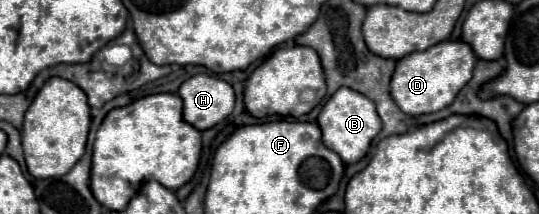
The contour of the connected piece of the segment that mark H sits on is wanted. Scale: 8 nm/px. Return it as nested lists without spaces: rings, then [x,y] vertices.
[[[195,75],[179,87],[183,99],[183,119],[199,131],[215,127],[235,105],[235,93],[229,83],[211,75]]]

